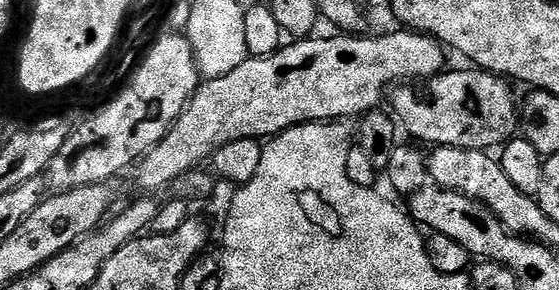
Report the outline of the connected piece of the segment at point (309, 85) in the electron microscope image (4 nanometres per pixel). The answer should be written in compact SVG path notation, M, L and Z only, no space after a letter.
M401 32L386 33L383 37L311 35L283 44L266 57L249 56L244 63L240 63L240 67L236 67L236 71L228 71L228 75L203 80L190 98L185 111L174 120L174 126L137 166L139 187L147 189L150 192L147 194L150 195L154 195L157 189L169 190L178 178L205 166L202 164L205 161L207 164L214 152L224 147L224 143L236 143L236 139L269 139L297 125L338 123L343 120L341 117L361 118L362 114L375 112L381 106L378 104L381 103L386 88L388 93L391 87L403 83L422 83L431 77L437 77L447 68L448 53L441 41L425 33Z

